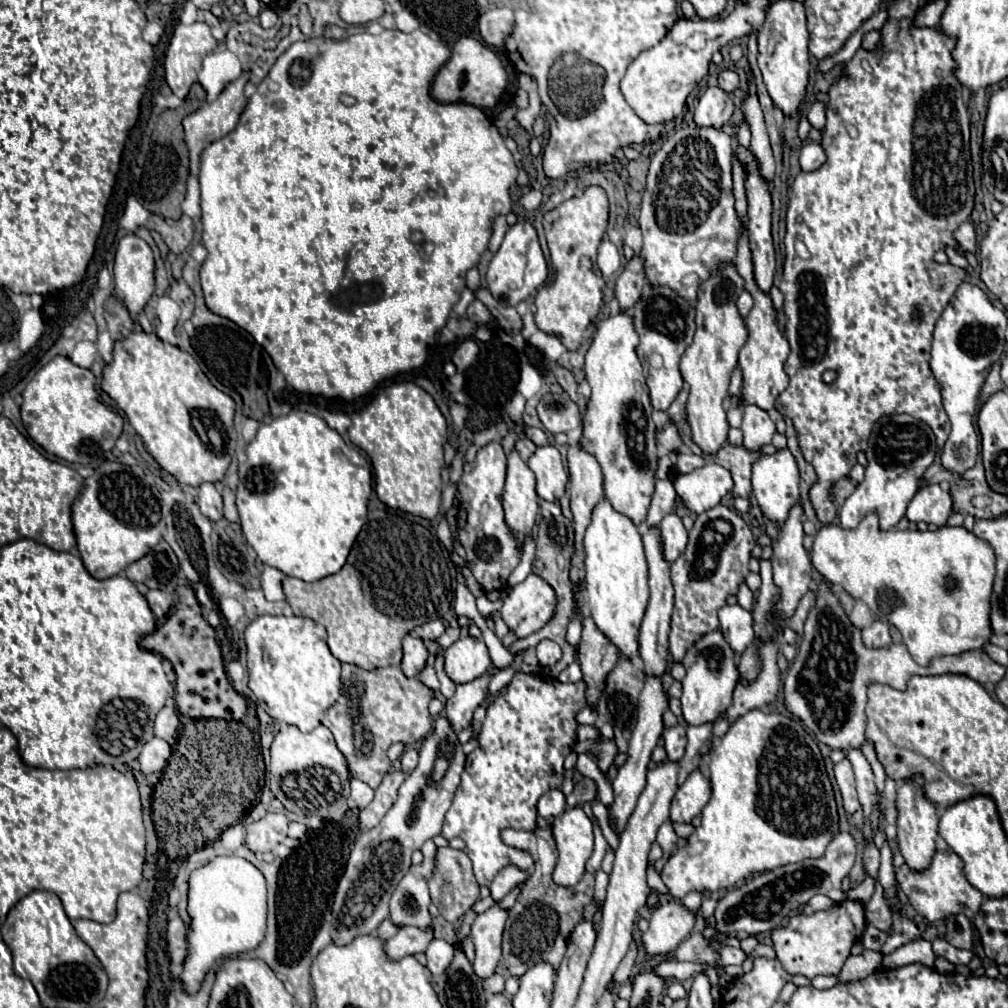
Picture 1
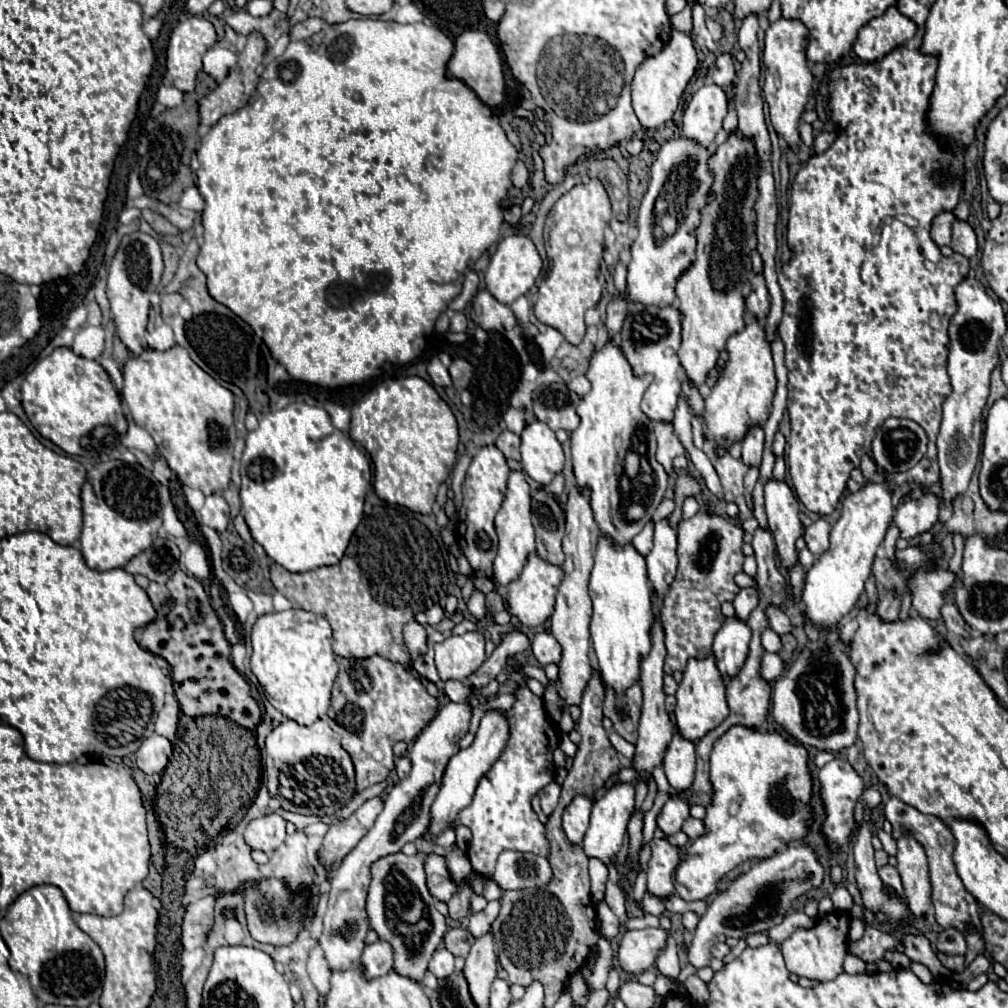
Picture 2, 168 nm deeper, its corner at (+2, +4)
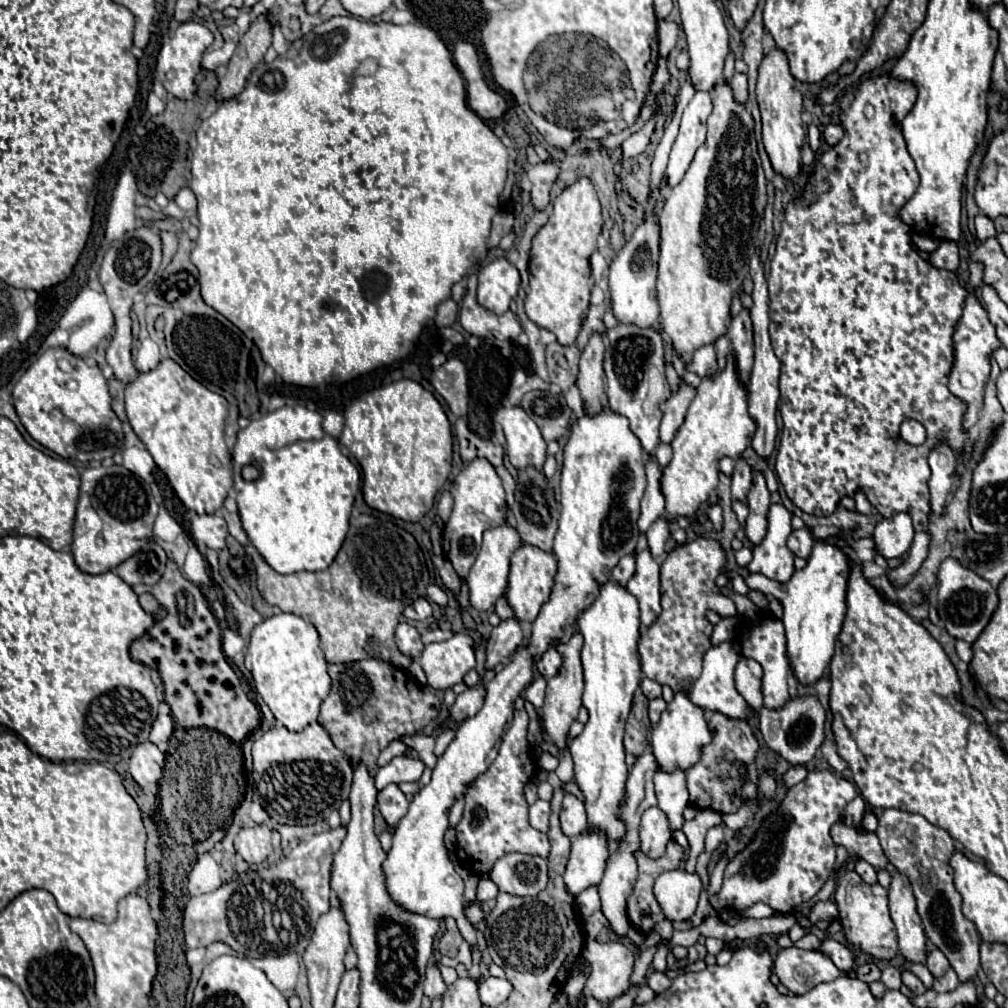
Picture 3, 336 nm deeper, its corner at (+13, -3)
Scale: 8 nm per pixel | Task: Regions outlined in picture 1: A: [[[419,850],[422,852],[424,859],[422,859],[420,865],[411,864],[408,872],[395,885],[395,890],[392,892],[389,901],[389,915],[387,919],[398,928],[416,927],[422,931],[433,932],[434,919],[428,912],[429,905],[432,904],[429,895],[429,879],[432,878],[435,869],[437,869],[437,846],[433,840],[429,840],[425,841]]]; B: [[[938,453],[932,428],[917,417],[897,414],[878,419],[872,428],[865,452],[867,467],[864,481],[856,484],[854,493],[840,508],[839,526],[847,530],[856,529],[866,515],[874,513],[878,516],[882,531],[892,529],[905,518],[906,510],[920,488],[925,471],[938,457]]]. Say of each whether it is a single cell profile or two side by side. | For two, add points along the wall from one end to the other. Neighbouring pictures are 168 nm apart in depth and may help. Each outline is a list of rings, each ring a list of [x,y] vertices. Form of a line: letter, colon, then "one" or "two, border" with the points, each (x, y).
A: one
B: one

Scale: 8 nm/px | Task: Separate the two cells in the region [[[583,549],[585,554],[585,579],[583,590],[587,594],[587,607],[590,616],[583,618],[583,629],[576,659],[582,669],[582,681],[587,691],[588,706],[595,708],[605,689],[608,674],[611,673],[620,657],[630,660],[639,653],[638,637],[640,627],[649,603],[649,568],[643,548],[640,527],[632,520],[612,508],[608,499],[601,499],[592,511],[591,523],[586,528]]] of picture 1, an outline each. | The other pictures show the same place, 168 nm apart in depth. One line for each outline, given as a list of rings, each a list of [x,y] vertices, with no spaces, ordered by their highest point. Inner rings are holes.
[[[601,499],[592,511],[591,523],[586,528],[583,549],[585,554],[585,579],[583,590],[587,594],[587,607],[593,623],[616,647],[619,656],[630,660],[639,653],[640,627],[649,603],[649,568],[643,548],[640,527],[632,520],[612,508],[608,499]]]
[[[592,616],[583,618],[583,629],[576,659],[582,669],[588,706],[595,708],[605,689],[608,674],[619,661],[619,653],[610,640],[593,623]]]

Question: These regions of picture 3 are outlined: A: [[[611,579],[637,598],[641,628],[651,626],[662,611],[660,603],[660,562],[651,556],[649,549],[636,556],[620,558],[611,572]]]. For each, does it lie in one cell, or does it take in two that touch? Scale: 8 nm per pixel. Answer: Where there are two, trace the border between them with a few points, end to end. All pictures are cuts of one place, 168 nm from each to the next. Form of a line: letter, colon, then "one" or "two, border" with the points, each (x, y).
A: two, border (636, 556), (634, 558), (634, 571), (625, 586)

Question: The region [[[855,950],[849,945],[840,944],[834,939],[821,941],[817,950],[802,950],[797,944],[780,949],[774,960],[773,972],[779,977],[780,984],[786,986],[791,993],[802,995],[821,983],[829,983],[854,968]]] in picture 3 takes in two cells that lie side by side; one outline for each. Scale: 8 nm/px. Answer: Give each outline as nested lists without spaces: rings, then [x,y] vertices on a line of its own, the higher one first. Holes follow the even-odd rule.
[[[827,939],[821,941],[817,950],[831,959],[841,973],[846,974],[854,968],[855,950],[849,945],[840,944],[834,939]]]
[[[797,944],[789,948],[780,949],[774,960],[773,972],[779,977],[780,984],[786,986],[795,995],[805,994],[821,983],[833,982],[842,974],[827,956],[824,956],[818,950],[799,949]]]

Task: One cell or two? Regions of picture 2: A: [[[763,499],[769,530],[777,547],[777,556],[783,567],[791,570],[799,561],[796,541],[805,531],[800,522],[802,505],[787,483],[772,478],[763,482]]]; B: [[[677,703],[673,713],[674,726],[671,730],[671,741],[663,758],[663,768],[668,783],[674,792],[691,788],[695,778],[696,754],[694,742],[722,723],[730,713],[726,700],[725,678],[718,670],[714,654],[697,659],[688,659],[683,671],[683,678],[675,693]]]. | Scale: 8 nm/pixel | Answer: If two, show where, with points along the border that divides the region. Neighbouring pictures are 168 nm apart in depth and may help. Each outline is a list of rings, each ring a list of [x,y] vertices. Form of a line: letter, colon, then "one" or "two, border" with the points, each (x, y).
A: one
B: two, border (674, 725), (686, 738), (693, 742)

